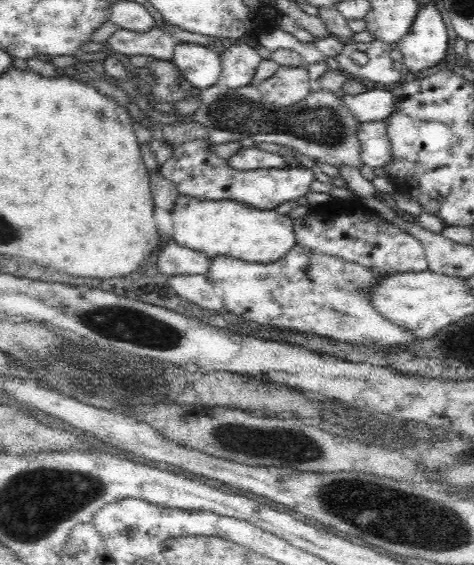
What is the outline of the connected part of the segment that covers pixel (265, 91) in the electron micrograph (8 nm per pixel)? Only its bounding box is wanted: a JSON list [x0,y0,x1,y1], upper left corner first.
[258,67,314,107]

